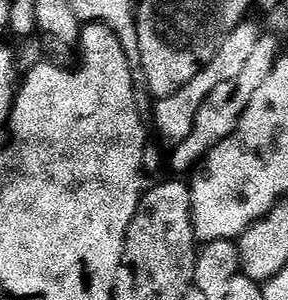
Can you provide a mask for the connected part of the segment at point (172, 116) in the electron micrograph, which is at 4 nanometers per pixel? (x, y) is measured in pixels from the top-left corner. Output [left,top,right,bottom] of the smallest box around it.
[153,21,263,145]

